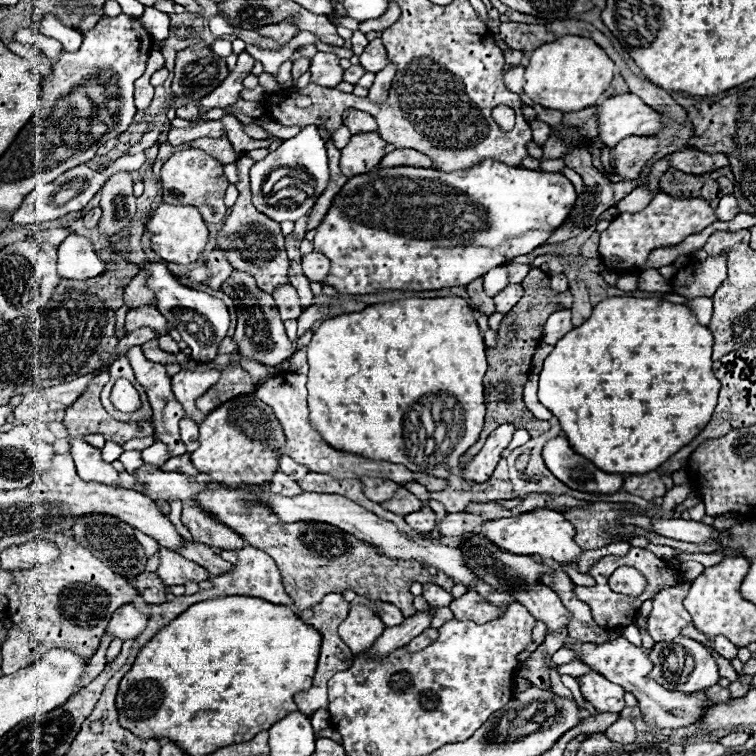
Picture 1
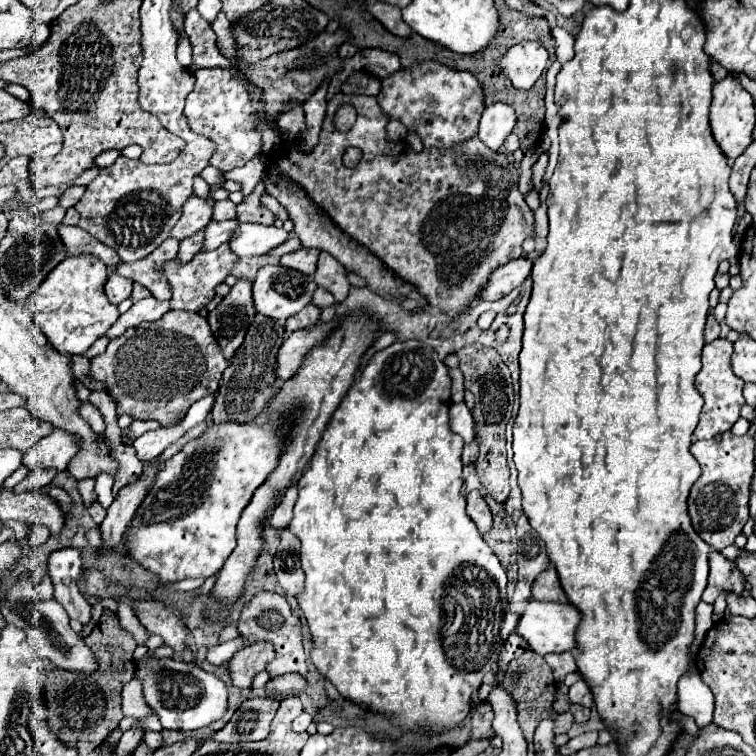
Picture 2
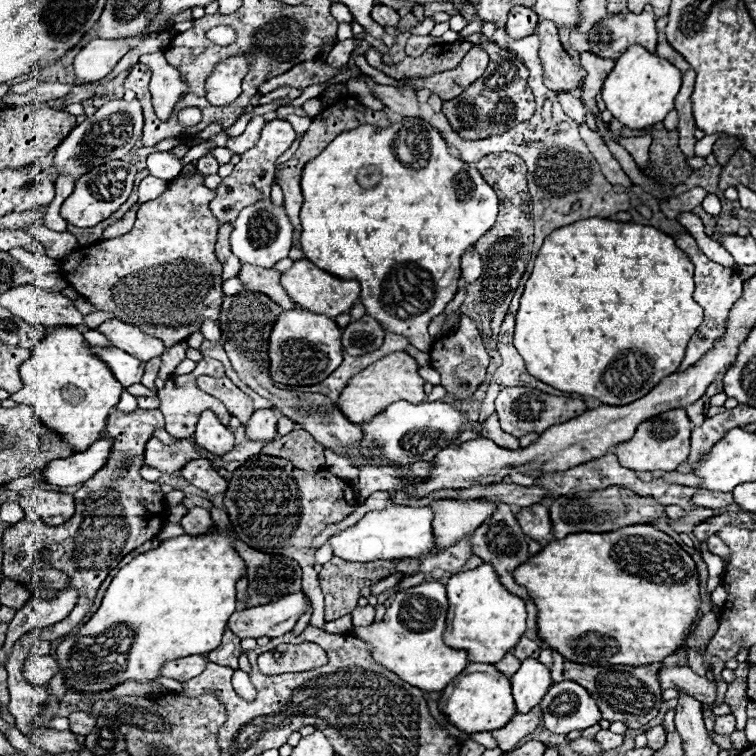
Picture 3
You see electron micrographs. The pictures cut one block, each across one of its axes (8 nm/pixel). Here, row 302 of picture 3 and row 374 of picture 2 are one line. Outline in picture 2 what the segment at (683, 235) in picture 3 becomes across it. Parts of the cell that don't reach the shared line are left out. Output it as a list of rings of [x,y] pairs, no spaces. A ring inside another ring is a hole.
[[[718,338],[702,348],[702,370],[696,376],[696,384],[698,384],[696,388],[704,398],[704,406],[700,412],[700,422],[694,430],[696,440],[708,440],[714,438],[716,434],[728,432],[734,426],[734,422],[740,418],[740,408],[746,404],[742,396],[744,382],[736,374],[732,374],[732,366],[730,366],[732,348],[734,348],[732,342],[724,338]]]

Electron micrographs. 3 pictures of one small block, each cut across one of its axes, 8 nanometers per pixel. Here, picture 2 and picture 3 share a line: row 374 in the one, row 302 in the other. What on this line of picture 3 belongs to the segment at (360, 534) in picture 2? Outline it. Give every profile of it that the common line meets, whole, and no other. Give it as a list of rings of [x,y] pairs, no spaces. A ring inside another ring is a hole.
[[[402,118],[400,122],[392,124],[390,128],[376,128],[376,126],[364,124],[364,126],[358,126],[354,130],[348,130],[348,132],[342,132],[340,136],[336,136],[322,154],[318,154],[314,160],[310,160],[304,166],[304,172],[302,172],[302,194],[304,194],[304,204],[302,204],[302,210],[300,210],[300,222],[302,222],[300,246],[302,246],[304,258],[308,258],[310,262],[314,262],[318,268],[326,270],[332,276],[338,276],[342,280],[356,280],[356,282],[360,282],[360,286],[362,286],[360,302],[364,304],[366,314],[374,316],[382,324],[382,330],[406,336],[410,340],[410,344],[416,346],[420,352],[430,352],[432,340],[428,336],[428,324],[432,322],[432,318],[436,318],[436,316],[440,316],[444,312],[446,304],[458,292],[458,280],[454,278],[448,286],[442,286],[440,284],[442,276],[448,272],[448,268],[460,268],[462,254],[480,236],[484,236],[494,226],[494,222],[496,222],[498,198],[496,198],[494,190],[482,180],[480,172],[476,168],[472,168],[470,164],[466,164],[464,160],[452,156],[448,152],[448,144],[438,134],[438,130],[434,130],[422,118]],[[366,166],[372,166],[372,180],[374,180],[372,188],[364,188],[358,182],[358,172],[362,168],[366,168]]]

